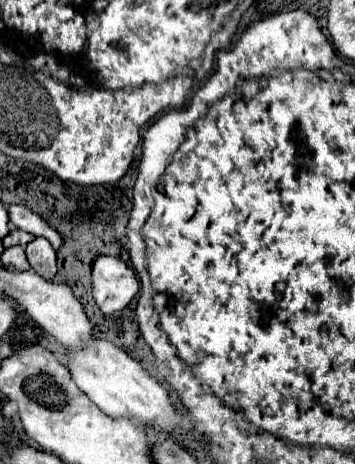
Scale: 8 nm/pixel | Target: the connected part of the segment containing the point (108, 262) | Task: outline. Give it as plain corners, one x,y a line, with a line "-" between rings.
98,257
92,267
92,297
104,315
122,311
138,293
140,283
132,267
118,257

